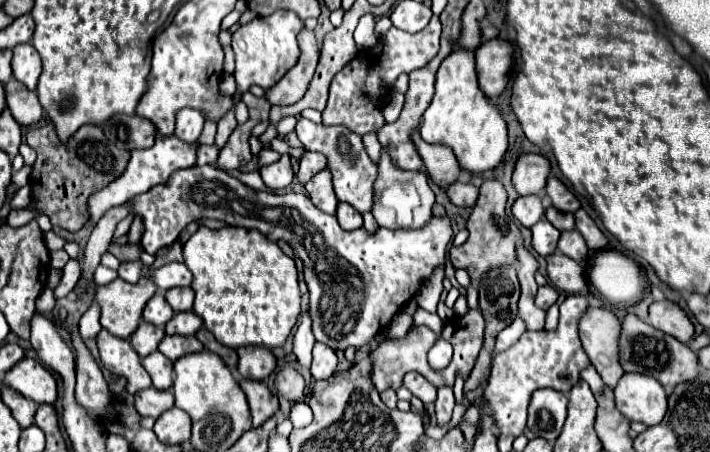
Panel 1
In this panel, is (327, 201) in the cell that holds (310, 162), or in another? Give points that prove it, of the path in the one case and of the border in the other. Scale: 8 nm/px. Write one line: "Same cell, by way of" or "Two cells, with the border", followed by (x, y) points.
Two cells, with the border (305, 186), (315, 175), (317, 175), (317, 173), (319, 173), (319, 171), (322, 171), (323, 169), (327, 168)

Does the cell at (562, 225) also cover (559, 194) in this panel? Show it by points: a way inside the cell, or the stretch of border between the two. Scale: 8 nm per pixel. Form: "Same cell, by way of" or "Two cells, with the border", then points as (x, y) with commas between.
Two cells, with the border (552, 206), (556, 207), (557, 209), (560, 209), (561, 211), (571, 212), (575, 214)

